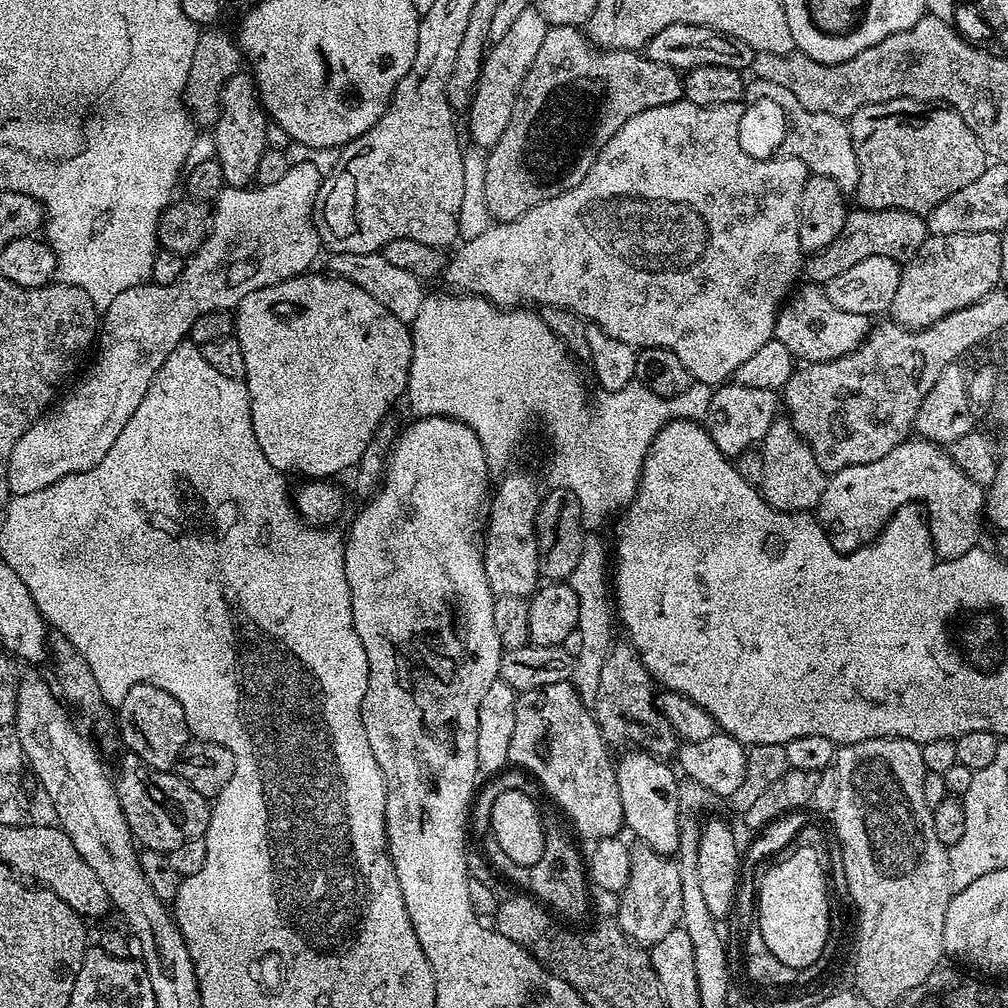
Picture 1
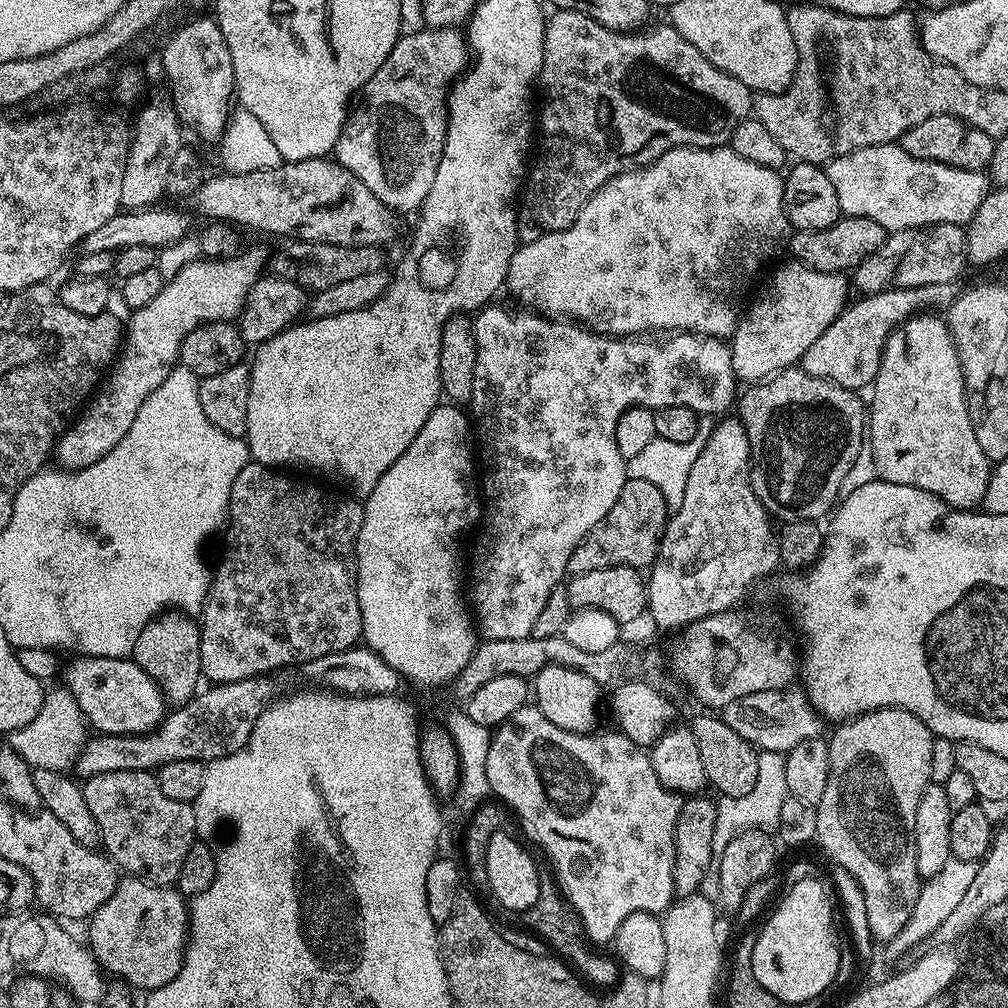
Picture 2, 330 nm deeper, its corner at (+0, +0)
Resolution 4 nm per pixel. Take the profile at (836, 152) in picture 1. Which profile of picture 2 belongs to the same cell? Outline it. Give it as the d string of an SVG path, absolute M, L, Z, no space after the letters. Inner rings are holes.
M896 142L866 146L829 160L826 171L834 186L834 194L838 194L838 206L844 216L870 218L888 232L897 232L903 228L920 230L934 224L967 226L990 191L989 177L983 171L971 172L933 160L914 158Z

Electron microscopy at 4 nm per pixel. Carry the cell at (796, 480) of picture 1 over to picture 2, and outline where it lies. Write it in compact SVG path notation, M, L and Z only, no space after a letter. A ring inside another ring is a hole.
M799 366L784 368L775 376L769 376L767 380L745 388L748 389L745 392L743 389L738 400L738 419L744 423L746 438L750 442L752 489L760 499L760 505L768 512L769 517L780 522L816 522L821 519L819 516L827 517L841 495L840 487L846 474L850 474L850 466L854 466L854 458L858 458L866 443L865 401L863 404L853 389L843 388L822 378L814 378Z

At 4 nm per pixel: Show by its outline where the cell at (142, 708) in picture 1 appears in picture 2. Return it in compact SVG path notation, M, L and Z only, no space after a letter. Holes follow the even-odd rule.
M164 614L152 620L138 634L132 647L131 659L146 674L150 674L153 682L160 687L165 701L169 705L179 706L187 704L197 695L202 684L200 671L200 628L197 621L184 614ZM197 687L197 688L196 688Z

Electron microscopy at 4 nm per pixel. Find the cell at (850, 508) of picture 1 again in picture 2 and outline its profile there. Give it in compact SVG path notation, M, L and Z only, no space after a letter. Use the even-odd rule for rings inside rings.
M917 314L905 320L899 328L893 332L892 336L886 342L884 347L884 357L880 363L880 369L874 381L872 392L872 404L870 400L870 415L866 420L866 436L872 445L874 454L874 466L876 467L877 477L891 484L898 486L914 486L918 490L926 490L934 494L942 502L946 502L949 508L958 508L961 510L976 510L984 503L986 486L992 477L993 465L982 454L982 446L978 446L978 438L974 438L974 426L968 413L968 399L964 393L964 375L960 369L960 359L956 353L956 347L952 342L952 337L948 334L947 323L940 320L936 314Z

